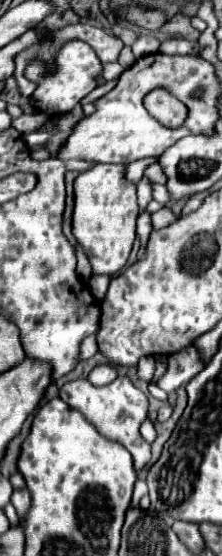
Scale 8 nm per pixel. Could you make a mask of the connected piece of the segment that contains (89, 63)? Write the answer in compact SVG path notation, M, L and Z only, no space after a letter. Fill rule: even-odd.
M76 39L62 45L62 49L56 53L54 63L56 65L49 74L49 70L40 61L30 61L25 70L25 77L37 84L32 98L41 110L48 111L48 113L66 113L84 95L88 95L92 89L98 87L94 77L102 73L102 67L100 67L98 57L94 57L94 51L90 49L90 45L86 45L84 41L76 41Z

